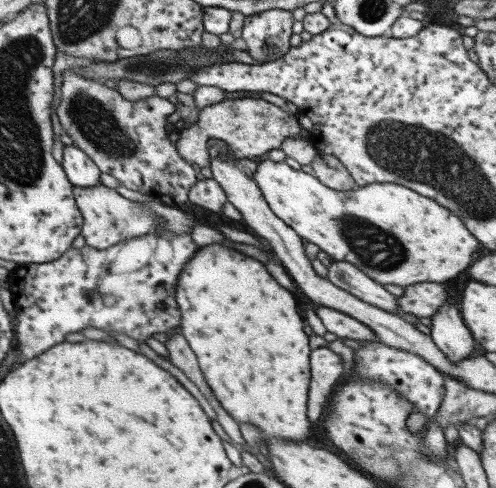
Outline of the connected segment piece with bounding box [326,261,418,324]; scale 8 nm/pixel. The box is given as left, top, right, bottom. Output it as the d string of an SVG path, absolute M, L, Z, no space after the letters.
M331 261L327 267L326 279L355 296L359 300L400 316L408 323L417 323L417 317L400 312L396 306L396 297L388 293L378 282L371 280L364 272L361 272L353 264L345 261Z

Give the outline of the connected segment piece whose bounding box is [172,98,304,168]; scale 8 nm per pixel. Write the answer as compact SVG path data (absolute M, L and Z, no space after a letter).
M241 98L223 100L199 111L199 118L193 126L185 127L179 131L178 139L172 142L177 152L189 164L194 162L197 166L209 166L210 159L207 154L209 138L217 138L230 147L235 158L263 157L269 150L280 148L285 138L300 138L299 130L304 130L299 123L281 108L257 98Z

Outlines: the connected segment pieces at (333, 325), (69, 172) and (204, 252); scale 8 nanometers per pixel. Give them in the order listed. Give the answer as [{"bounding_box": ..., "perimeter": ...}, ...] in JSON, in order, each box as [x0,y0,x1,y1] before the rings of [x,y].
[{"bounding_box":[310,303,377,341],"perimeter":[[[310,303],[310,307],[314,305],[315,314],[321,320],[321,324],[325,326],[327,332],[335,334],[338,338],[351,338],[351,340],[370,340],[377,341],[374,332],[365,326],[362,322],[354,320],[342,312],[332,308],[325,308],[319,304]]]},{"bounding_box":[61,145,101,188],"perimeter":[[[63,145],[61,166],[73,187],[93,188],[101,184],[100,170],[82,150],[73,145]]]},{"bounding_box":[174,244,313,456],"perimeter":[[[206,244],[205,246],[198,246],[198,249],[193,253],[193,256],[181,267],[178,277],[174,284],[174,297],[179,309],[180,333],[187,341],[189,348],[194,352],[196,361],[199,362],[198,367],[203,372],[203,378],[207,382],[207,386],[211,388],[211,392],[215,394],[215,398],[219,400],[219,404],[229,416],[232,416],[239,423],[254,424],[259,430],[260,442],[257,446],[261,456],[267,456],[266,440],[269,437],[282,438],[287,440],[305,441],[311,434],[313,428],[311,424],[305,420],[305,400],[307,400],[307,384],[309,384],[309,346],[307,346],[307,334],[303,332],[303,320],[297,312],[297,304],[293,300],[293,296],[281,288],[265,270],[263,264],[255,262],[253,258],[247,258],[241,252],[235,252],[233,248],[227,248],[223,244]]]}]

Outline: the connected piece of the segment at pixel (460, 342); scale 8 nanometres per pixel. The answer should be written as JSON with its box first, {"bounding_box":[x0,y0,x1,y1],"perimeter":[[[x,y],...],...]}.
{"bounding_box":[430,300,475,363],"perimeter":[[[453,300],[443,303],[430,319],[431,340],[452,363],[475,353],[473,337],[461,322]]]}

